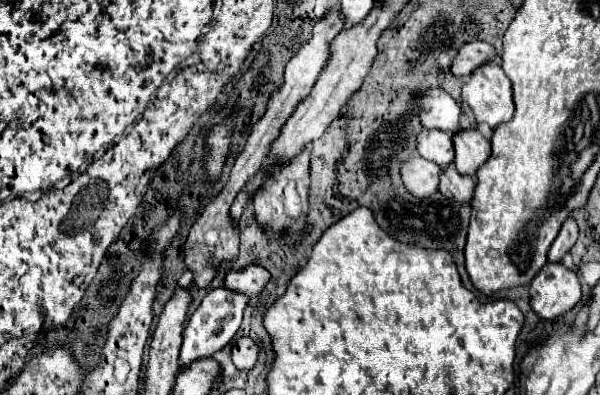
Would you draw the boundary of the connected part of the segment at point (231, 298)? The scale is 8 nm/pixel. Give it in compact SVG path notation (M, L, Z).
M217 287L211 289L201 305L197 307L197 311L191 315L187 329L183 331L183 345L181 345L181 367L187 367L191 361L199 359L199 357L211 357L215 351L223 349L233 335L237 333L241 319L243 319L243 311L247 307L251 299L245 293L235 293L227 287Z

